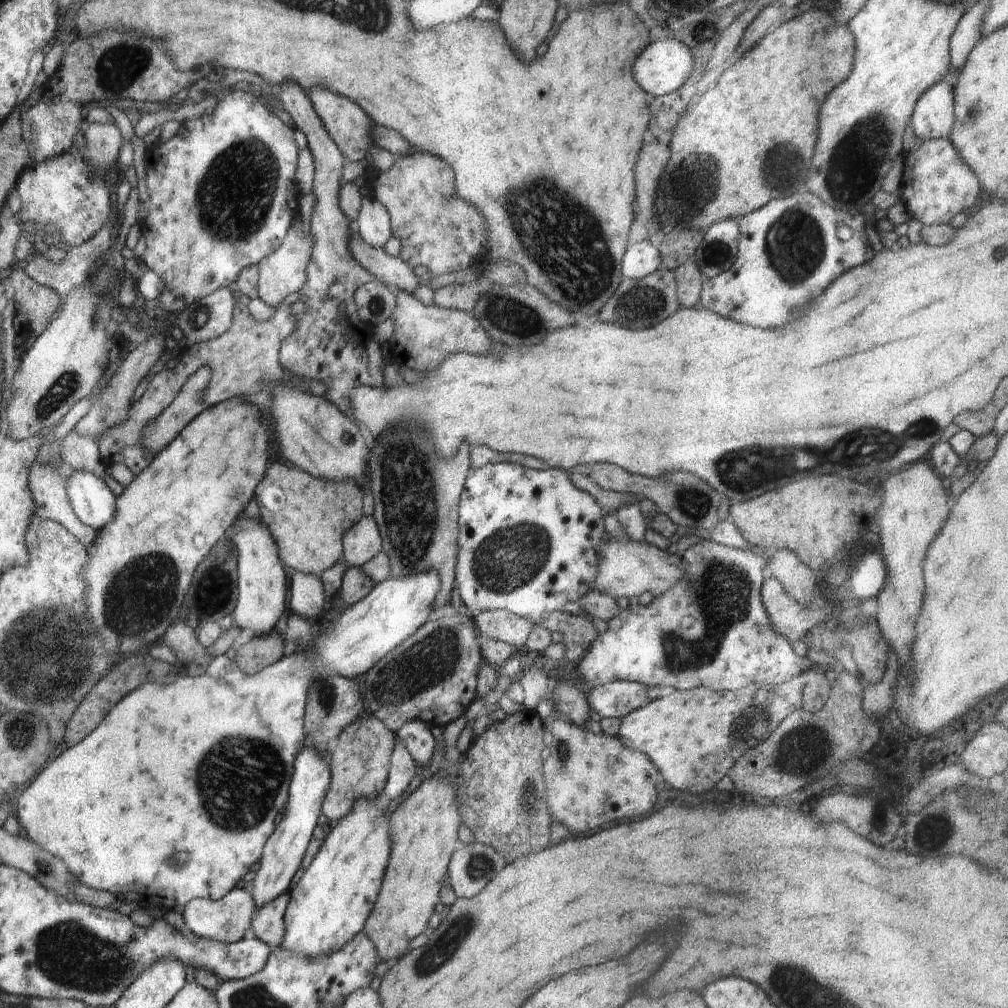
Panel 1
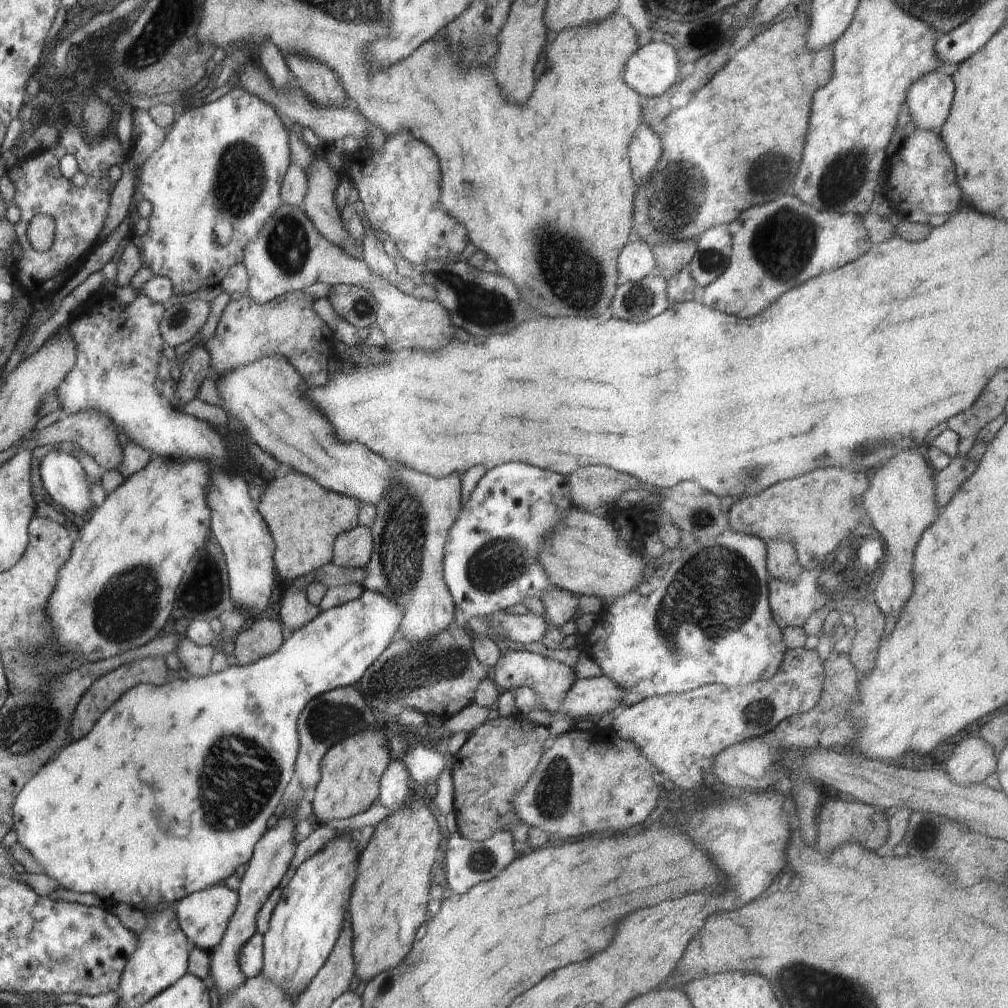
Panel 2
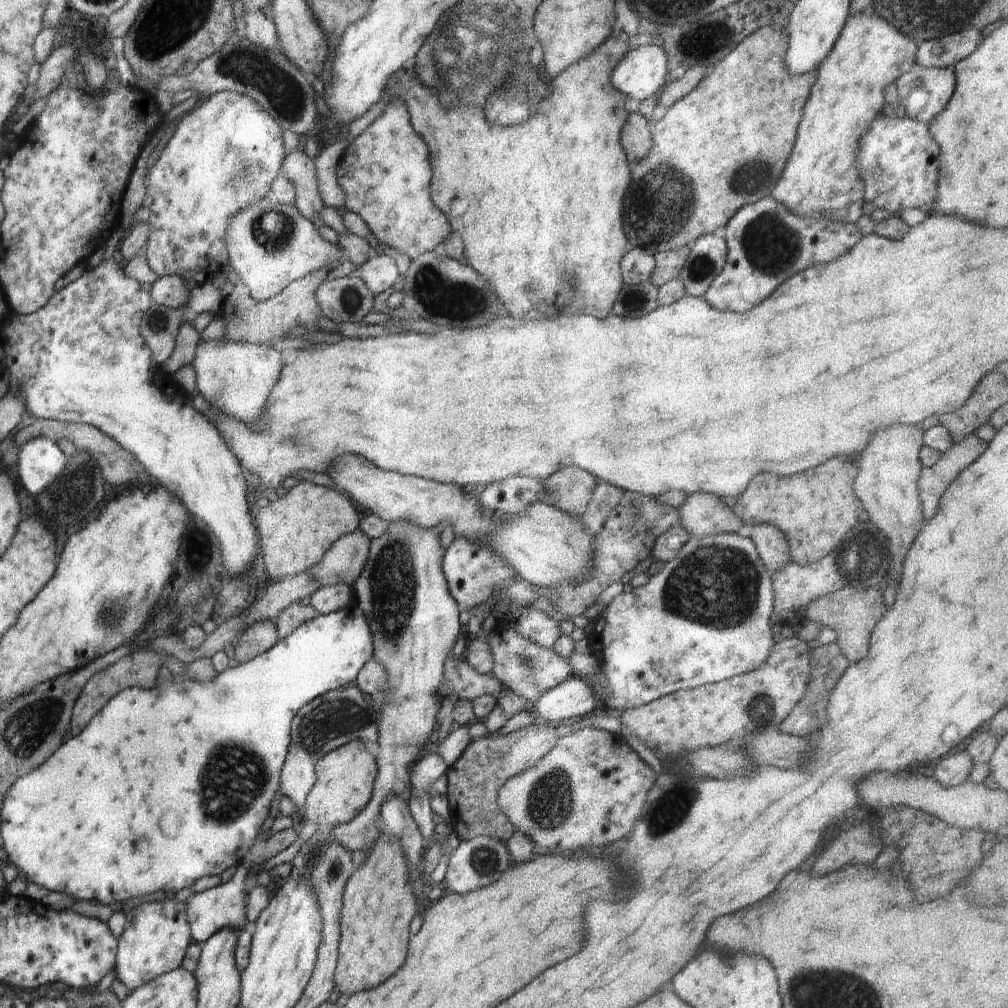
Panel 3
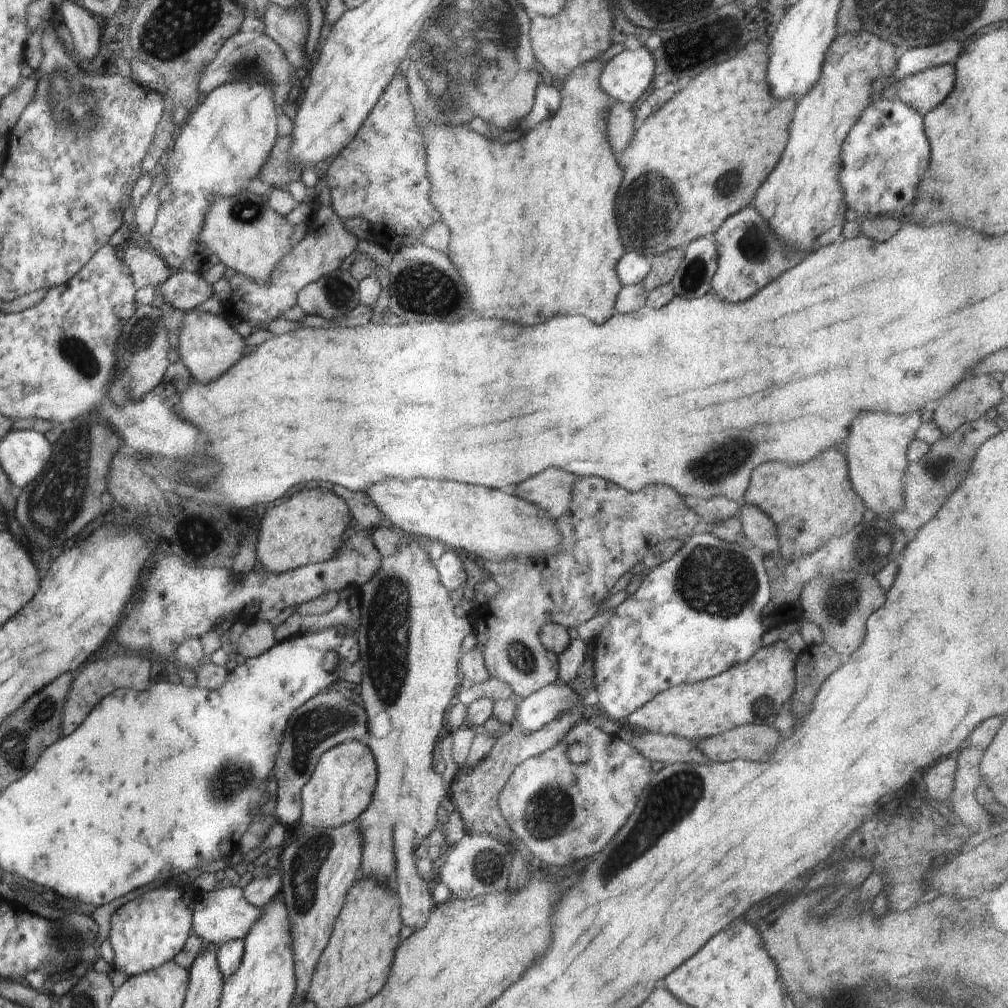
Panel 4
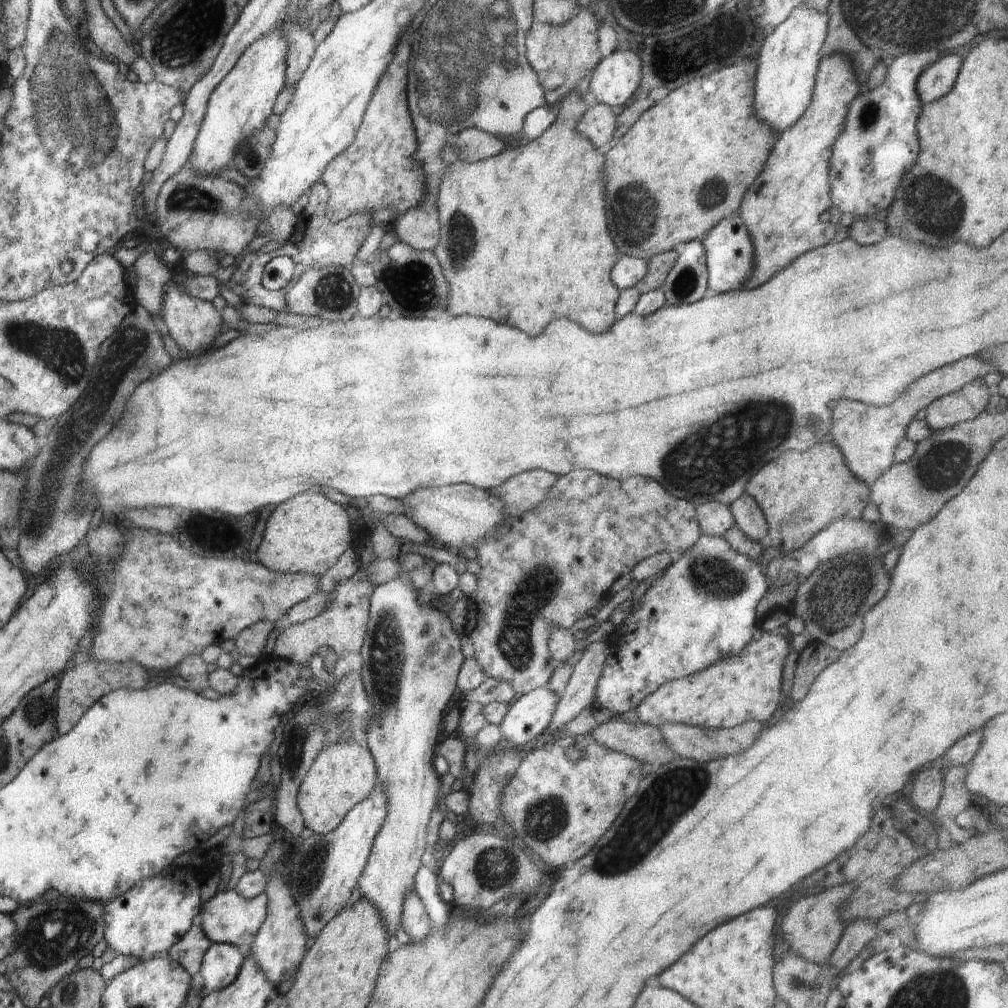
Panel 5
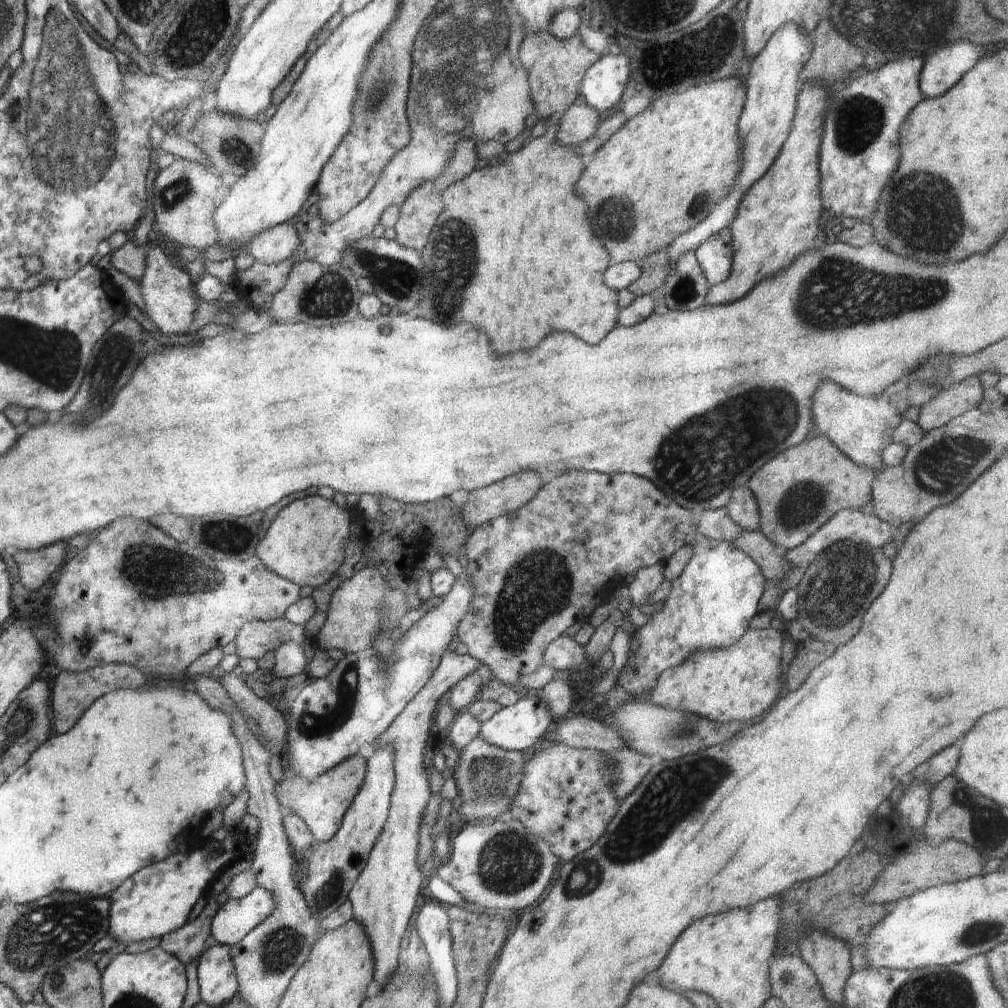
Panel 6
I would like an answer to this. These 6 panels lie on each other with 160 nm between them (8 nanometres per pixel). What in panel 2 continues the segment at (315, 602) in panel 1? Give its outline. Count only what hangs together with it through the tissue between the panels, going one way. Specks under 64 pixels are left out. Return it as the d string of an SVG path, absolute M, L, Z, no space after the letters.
M305 586L290 587L277 605L282 626L290 629L300 628L318 616L320 608L314 606L307 597Z

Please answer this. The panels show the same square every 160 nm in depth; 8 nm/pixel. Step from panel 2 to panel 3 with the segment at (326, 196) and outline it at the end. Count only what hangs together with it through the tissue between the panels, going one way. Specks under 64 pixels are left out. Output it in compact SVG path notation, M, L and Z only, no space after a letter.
M297 149L286 155L282 170L282 175L293 182L297 209L316 226L323 225L320 212L325 204L320 194L315 159Z

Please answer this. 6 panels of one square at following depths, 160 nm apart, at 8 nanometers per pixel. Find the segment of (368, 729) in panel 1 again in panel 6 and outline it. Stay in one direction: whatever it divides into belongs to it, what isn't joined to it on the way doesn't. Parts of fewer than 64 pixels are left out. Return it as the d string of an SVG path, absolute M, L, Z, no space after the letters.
M356 754L339 762L330 770L320 773L312 780L302 777L286 777L277 783L277 799L284 811L297 814L311 830L316 842L332 838L342 824L350 803L363 785L367 762L361 754Z

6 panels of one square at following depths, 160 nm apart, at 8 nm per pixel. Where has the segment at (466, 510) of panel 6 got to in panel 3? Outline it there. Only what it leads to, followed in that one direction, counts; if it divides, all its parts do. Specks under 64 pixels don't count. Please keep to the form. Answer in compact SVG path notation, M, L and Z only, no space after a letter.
M566 466L544 482L546 504L562 509L571 517L580 517L600 481L592 473L578 470L578 466Z

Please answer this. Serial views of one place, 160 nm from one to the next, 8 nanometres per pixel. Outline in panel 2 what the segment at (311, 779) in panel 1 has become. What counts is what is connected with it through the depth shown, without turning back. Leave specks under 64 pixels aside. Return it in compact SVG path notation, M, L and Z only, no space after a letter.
M295 802L289 808L280 810L276 826L268 829L255 844L251 859L247 862L246 872L241 878L241 884L238 889L239 903L225 928L225 937L222 937L220 945L210 952L210 974L214 979L220 1001L230 993L233 993L233 990L242 985L247 979L242 974L238 964L239 952L257 931L258 911L263 908L263 904L268 900L269 894L288 875L297 844L295 837L297 819L294 804Z

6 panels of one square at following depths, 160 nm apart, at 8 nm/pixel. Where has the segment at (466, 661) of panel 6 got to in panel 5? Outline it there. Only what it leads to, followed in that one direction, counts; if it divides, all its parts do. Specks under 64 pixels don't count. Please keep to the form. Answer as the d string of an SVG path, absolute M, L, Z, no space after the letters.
M399 571L398 574L391 578L388 582L384 584L379 584L374 586L374 590L370 595L369 600L369 619L367 622L367 629L365 637L363 638L363 645L360 647L360 654L362 656L363 664L361 672L359 673L362 684L364 685L367 697L369 698L370 706L373 707L373 717L369 718L367 722L366 732L366 742L368 742L367 747L372 753L373 759L375 760L375 765L377 768L377 782L383 786L384 794L387 796L386 799L386 814L382 821L380 830L378 834L374 837L373 845L368 855L368 860L362 874L360 875L358 884L359 890L362 896L366 897L368 901L371 902L376 908L378 908L379 913L383 916L386 928L392 935L400 928L399 922L403 909L403 902L405 901L405 896L408 894L417 895L415 886L415 876L418 869L421 867L420 858L424 854L424 849L427 846L427 826L431 819L431 814L435 811L439 811L438 807L438 790L440 786L440 775L437 773L433 766L435 760L434 753L439 746L440 737L438 732L440 732L440 723L442 723L442 712L450 700L450 696L454 692L456 687L456 680L465 661L466 657L460 651L460 637L459 634L454 631L452 627L452 622L448 619L447 614L442 611L432 607L430 602L426 602L420 598L420 591L413 585L412 579L409 573Z

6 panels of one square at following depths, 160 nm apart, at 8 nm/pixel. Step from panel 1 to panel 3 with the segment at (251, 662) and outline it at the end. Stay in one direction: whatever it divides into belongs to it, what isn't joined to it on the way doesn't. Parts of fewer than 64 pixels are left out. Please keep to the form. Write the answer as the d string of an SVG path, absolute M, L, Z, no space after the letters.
M256 621L244 628L240 638L235 640L235 663L245 663L258 655L265 653L270 650L277 642L279 638L277 637L277 626L273 621Z

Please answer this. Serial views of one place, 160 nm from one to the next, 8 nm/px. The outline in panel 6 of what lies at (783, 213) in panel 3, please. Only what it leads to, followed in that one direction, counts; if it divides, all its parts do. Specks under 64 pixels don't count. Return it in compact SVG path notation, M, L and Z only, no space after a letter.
M730 226L724 227L719 233L713 234L695 251L698 264L710 285L723 283L730 275L732 268L732 234Z

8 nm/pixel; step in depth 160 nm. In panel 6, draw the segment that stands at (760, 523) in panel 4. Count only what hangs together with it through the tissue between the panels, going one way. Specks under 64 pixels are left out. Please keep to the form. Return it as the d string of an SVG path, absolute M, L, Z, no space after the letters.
M747 485L733 490L726 508L729 517L742 530L760 530L759 503L757 497Z

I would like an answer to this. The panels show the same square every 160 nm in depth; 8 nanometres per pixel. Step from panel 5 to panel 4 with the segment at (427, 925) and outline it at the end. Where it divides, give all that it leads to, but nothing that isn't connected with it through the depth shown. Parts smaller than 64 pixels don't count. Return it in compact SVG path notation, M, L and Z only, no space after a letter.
M404 826L393 830L394 848L396 848L396 882L398 882L397 895L399 896L401 919L403 926L410 926L418 930L430 916L434 909L430 886L418 872L414 860L414 846L412 834L406 834Z

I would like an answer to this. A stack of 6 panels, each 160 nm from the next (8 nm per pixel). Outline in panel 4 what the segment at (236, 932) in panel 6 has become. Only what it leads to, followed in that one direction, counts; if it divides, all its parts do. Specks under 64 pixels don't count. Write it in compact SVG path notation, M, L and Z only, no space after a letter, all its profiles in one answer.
M226 886L202 894L197 908L194 909L194 932L207 945L219 946L229 940L244 940L250 928L260 917L261 908L251 905L246 900L242 887Z

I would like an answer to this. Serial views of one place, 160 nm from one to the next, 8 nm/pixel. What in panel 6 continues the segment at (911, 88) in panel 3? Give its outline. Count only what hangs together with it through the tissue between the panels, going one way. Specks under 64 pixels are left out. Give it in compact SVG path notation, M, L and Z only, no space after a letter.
M960 39L952 44L940 47L924 57L925 65L922 67L919 78L919 87L923 96L934 98L948 92L978 62L978 58L982 54L980 50L981 46L976 43Z

